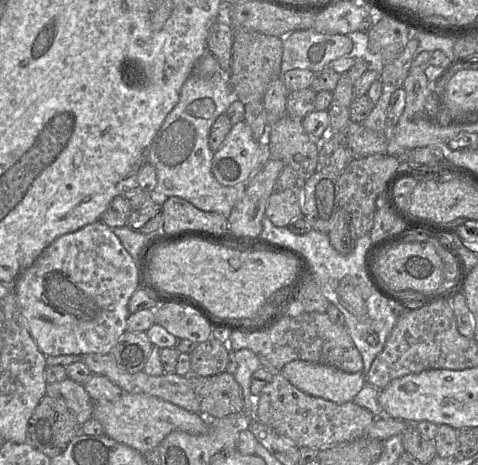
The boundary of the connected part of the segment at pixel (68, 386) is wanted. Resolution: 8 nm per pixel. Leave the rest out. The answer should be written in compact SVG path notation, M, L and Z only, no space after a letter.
M66 378L60 382L47 384L46 395L61 400L74 412L80 425L92 418L94 402L86 392L84 384Z

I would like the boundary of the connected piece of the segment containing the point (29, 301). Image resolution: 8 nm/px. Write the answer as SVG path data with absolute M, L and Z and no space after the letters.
M101 220L64 234L49 244L20 276L15 293L28 330L46 356L109 354L126 331L128 302L137 290L136 263Z

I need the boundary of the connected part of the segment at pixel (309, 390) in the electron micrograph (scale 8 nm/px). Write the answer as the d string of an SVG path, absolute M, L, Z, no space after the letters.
M303 360L289 362L281 371L302 392L342 404L353 402L364 387L364 374L347 373L333 366Z

